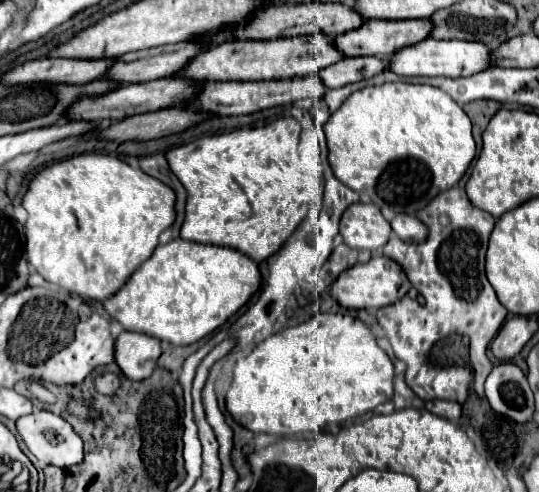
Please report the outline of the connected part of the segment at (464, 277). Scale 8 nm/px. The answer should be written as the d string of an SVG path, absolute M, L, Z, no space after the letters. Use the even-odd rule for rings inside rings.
M459 185L439 193L427 207L417 211L417 217L425 221L429 229L427 239L423 243L403 243L401 239L391 237L383 247L383 255L401 265L411 285L425 297L425 305L419 305L417 301L403 297L393 305L375 311L375 319L385 331L385 337L389 339L395 357L405 361L407 365L405 371L407 385L423 401L437 399L437 367L431 363L429 357L433 343L451 333L467 335L471 339L469 343L471 367L473 367L471 389L479 397L485 397L483 383L493 369L493 363L487 357L487 349L507 317L505 307L499 301L495 301L497 299L495 291L485 277L485 251L495 219L489 213L473 207ZM441 215L449 219L447 225L439 221ZM455 289L467 289L467 291L459 291L463 295L457 297Z

